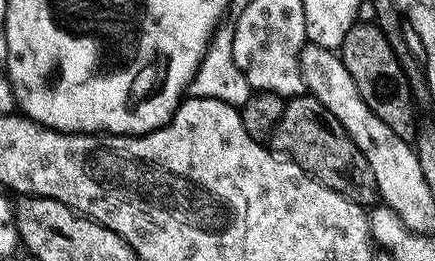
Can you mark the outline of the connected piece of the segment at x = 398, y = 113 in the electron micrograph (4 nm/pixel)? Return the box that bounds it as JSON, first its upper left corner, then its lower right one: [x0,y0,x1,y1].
[340,22,416,140]

